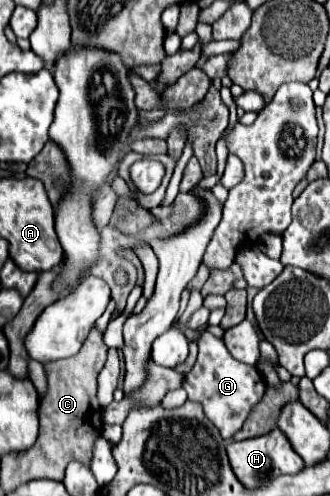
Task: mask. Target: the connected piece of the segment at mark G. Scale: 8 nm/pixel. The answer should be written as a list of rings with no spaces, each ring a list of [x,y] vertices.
[[[203,331],[199,337],[197,363],[185,375],[183,389],[187,391],[189,401],[201,403],[205,417],[221,431],[223,439],[231,439],[233,433],[241,429],[251,407],[261,399],[261,393],[265,393],[265,381],[257,367],[235,361],[235,357],[229,353],[229,349],[219,337],[211,335],[209,331]]]

